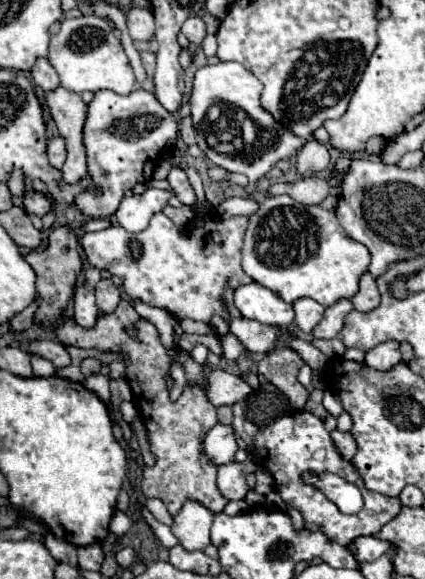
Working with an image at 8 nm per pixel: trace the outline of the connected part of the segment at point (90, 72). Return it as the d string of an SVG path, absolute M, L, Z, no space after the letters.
M97 16L61 20L59 32L51 36L47 58L57 70L61 86L71 92L113 90L117 94L129 94L135 88L135 74L119 38L113 34L111 26Z

